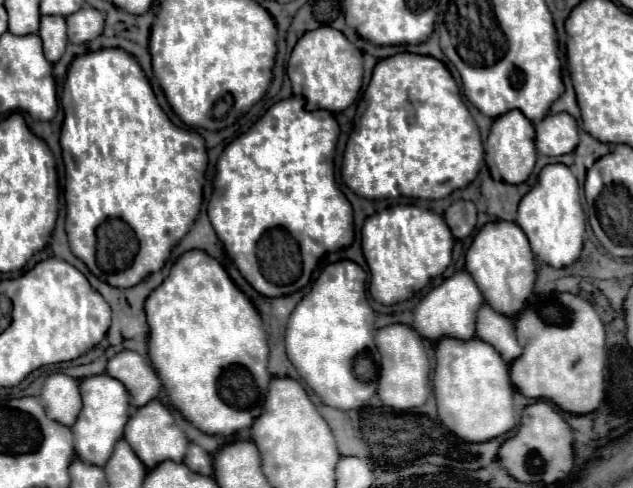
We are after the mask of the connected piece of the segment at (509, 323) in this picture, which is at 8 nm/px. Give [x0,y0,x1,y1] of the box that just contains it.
[476,304,522,364]

